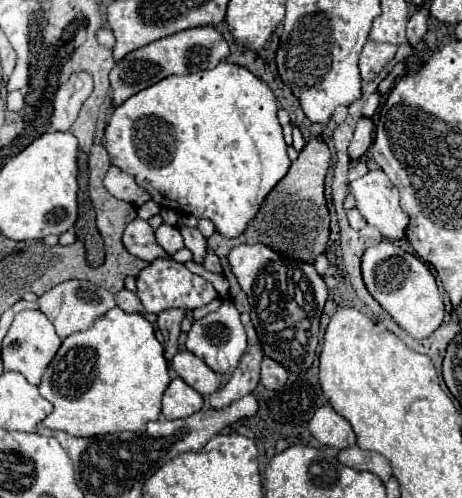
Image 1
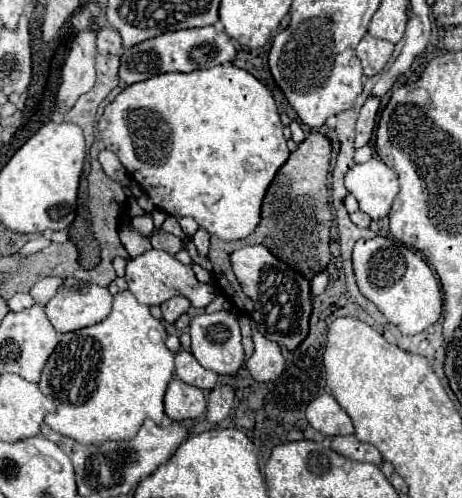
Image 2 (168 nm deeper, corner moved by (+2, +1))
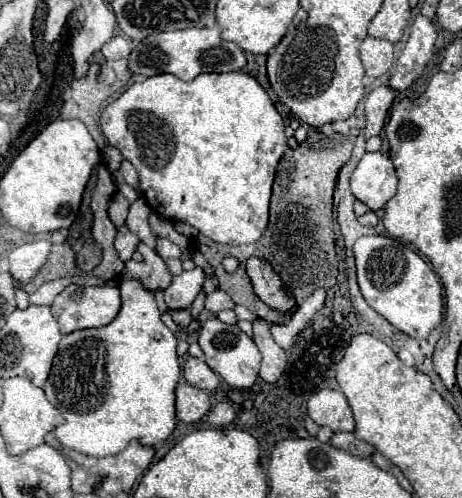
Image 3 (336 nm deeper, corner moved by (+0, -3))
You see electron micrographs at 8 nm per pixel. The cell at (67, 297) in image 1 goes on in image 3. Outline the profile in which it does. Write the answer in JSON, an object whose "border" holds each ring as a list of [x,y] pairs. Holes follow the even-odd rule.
{"border":[[[67,286],[53,302],[51,312],[59,322],[61,334],[83,328],[109,324],[121,308],[119,290],[115,286]]]}

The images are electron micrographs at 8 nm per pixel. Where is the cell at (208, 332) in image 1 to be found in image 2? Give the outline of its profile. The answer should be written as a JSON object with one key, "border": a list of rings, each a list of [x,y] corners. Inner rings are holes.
{"border":[[[231,310],[195,316],[189,324],[189,334],[191,334],[191,352],[203,368],[213,370],[221,376],[237,376],[237,372],[243,368],[245,354],[241,346],[241,330]]]}

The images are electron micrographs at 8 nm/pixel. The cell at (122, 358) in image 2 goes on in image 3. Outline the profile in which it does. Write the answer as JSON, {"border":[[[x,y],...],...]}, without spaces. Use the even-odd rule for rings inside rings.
{"border":[[[125,280],[119,286],[119,292],[121,310],[113,322],[99,328],[77,330],[61,338],[51,374],[43,384],[47,400],[65,418],[65,422],[53,430],[55,438],[65,448],[95,458],[113,456],[121,452],[131,440],[139,440],[143,446],[154,447],[157,442],[167,440],[175,428],[175,384],[181,376],[179,358],[175,352],[177,338],[161,322],[161,312],[153,294],[143,290],[137,280]]]}

